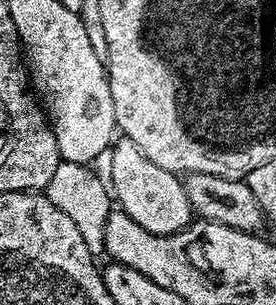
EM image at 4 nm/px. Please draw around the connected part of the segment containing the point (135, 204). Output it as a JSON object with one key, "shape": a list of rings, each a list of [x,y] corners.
{"shape":[[[121,138],[112,145],[111,192],[119,203],[120,211],[139,222],[143,230],[160,236],[170,236],[183,230],[194,219],[195,213],[187,198],[182,177],[171,170],[163,170],[135,142]]]}

